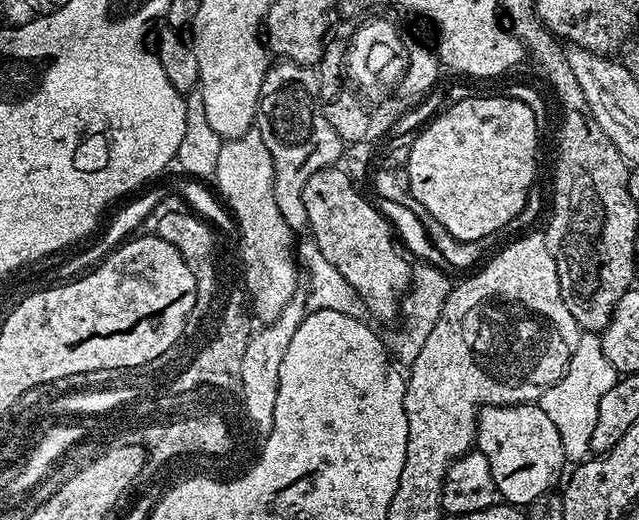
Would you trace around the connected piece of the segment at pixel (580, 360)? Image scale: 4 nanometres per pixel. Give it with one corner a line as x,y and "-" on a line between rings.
582,332
578,337
578,345
572,354
568,370
544,393
540,401
544,414
552,418
552,426
560,430
560,442
564,446
564,454
574,452
574,412
586,412
586,392
594,392
594,388
598,388
598,392
602,392
602,388
612,390
618,379
620,373
605,357
601,335

